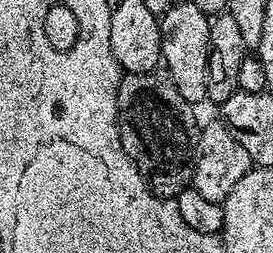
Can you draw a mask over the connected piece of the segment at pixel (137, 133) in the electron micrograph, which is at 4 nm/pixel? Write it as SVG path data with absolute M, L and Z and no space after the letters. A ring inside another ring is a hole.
M164 71L150 73L124 73L118 87L118 115L120 125L120 145L130 155L134 167L143 175L149 191L155 197L174 199L192 183L192 158L194 156L194 137L188 134L188 125L184 122L186 102L178 95L172 78Z

